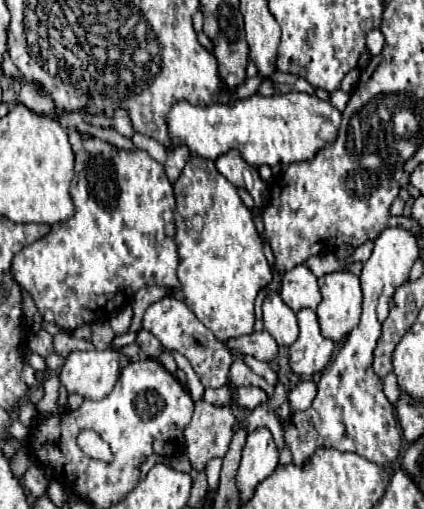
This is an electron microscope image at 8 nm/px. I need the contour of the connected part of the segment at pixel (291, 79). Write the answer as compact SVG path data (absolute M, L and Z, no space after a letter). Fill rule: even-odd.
M276 71L271 78L267 78L257 90L261 96L275 96L293 91L311 94L311 84L304 78L280 71Z

